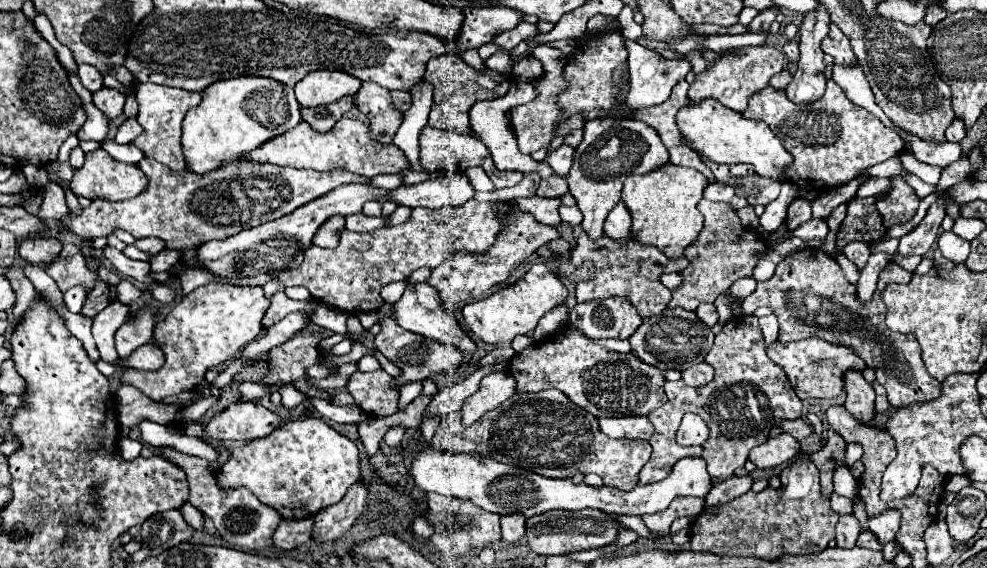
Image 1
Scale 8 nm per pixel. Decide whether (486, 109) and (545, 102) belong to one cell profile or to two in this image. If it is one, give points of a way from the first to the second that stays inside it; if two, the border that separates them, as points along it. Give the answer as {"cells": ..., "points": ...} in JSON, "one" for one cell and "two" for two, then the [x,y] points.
{"cells":"two","points":[[531,155],[521,152],[516,132],[508,116],[515,106],[527,103],[534,100],[534,97],[537,97],[537,91],[532,83]]}

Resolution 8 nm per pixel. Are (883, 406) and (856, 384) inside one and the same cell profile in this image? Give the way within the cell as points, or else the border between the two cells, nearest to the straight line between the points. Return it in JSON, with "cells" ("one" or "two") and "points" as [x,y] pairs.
{"cells":"two","points":[[872,383],[873,390],[875,390],[876,392],[874,411]]}

